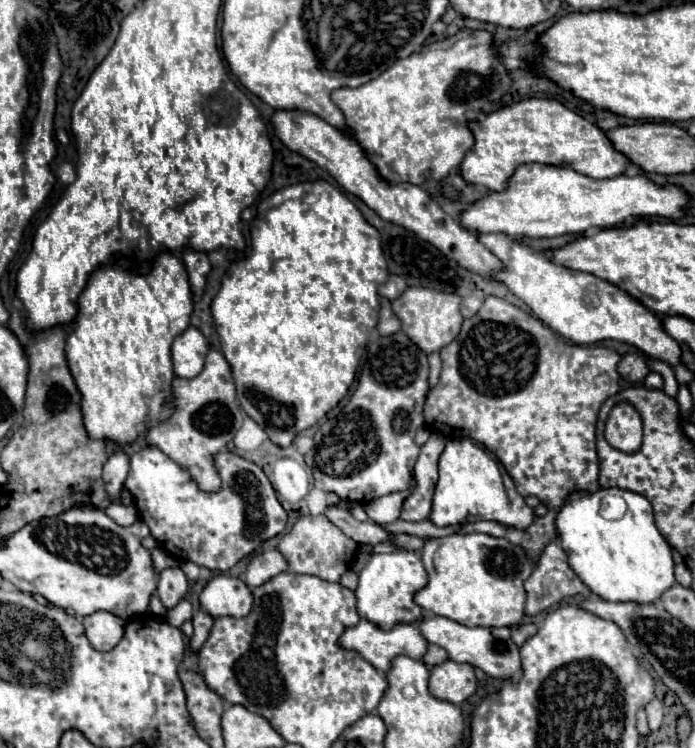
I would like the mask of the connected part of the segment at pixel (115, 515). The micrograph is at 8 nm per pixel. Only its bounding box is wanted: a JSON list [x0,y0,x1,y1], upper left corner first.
[104,504,138,526]

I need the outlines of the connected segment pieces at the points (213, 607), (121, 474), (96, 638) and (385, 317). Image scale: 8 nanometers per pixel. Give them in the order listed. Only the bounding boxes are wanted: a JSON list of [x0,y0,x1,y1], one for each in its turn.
[[200,574,252,616],[104,452,130,500],[84,612,124,650],[378,298,400,334]]

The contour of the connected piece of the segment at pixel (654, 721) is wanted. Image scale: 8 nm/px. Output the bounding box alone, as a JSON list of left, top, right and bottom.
[646,698,664,732]

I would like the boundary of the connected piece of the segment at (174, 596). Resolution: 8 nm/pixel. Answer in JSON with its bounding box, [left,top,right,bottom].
[158,568,188,610]

